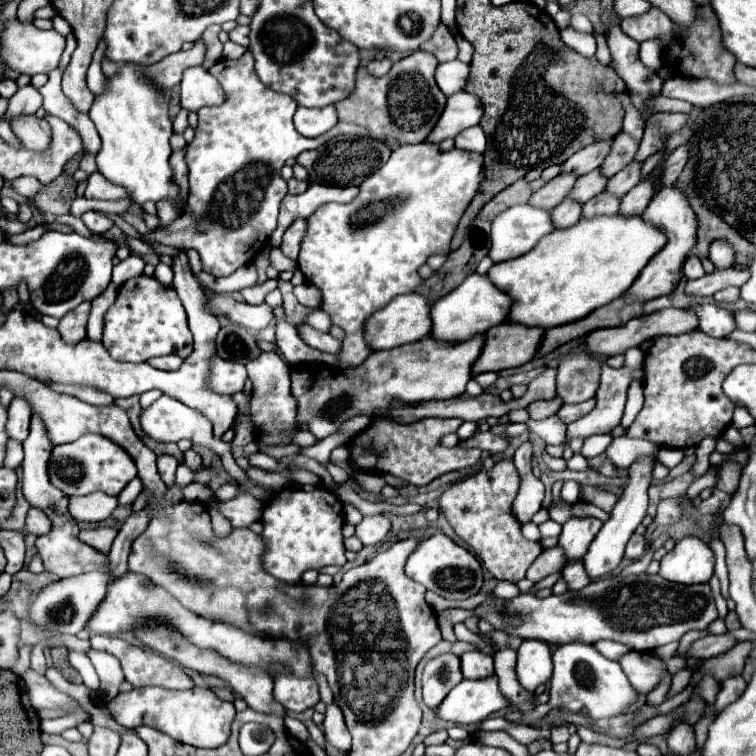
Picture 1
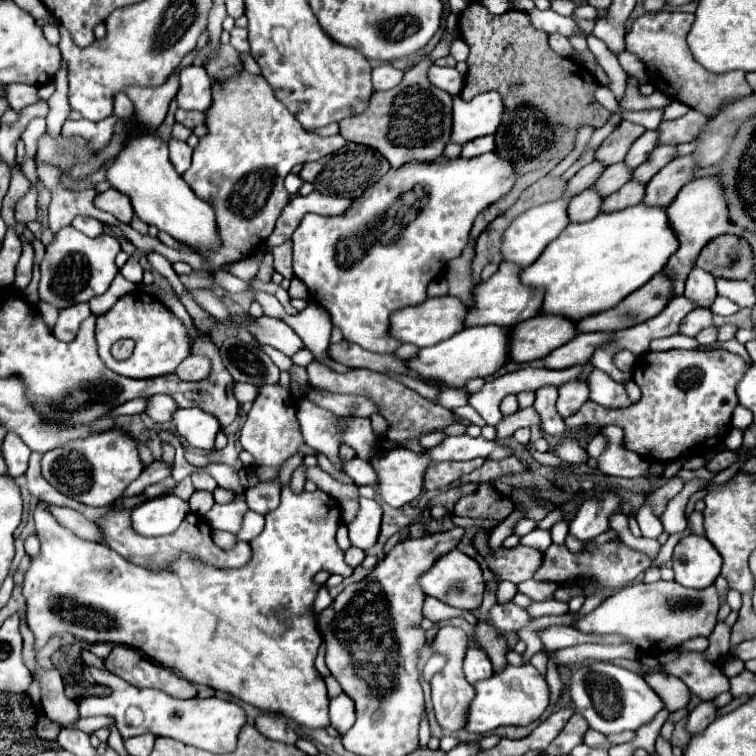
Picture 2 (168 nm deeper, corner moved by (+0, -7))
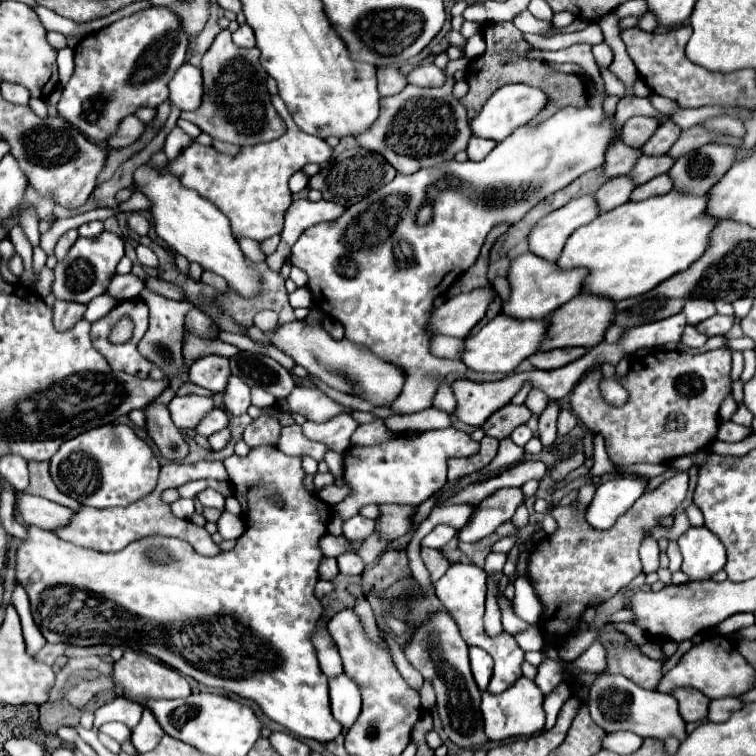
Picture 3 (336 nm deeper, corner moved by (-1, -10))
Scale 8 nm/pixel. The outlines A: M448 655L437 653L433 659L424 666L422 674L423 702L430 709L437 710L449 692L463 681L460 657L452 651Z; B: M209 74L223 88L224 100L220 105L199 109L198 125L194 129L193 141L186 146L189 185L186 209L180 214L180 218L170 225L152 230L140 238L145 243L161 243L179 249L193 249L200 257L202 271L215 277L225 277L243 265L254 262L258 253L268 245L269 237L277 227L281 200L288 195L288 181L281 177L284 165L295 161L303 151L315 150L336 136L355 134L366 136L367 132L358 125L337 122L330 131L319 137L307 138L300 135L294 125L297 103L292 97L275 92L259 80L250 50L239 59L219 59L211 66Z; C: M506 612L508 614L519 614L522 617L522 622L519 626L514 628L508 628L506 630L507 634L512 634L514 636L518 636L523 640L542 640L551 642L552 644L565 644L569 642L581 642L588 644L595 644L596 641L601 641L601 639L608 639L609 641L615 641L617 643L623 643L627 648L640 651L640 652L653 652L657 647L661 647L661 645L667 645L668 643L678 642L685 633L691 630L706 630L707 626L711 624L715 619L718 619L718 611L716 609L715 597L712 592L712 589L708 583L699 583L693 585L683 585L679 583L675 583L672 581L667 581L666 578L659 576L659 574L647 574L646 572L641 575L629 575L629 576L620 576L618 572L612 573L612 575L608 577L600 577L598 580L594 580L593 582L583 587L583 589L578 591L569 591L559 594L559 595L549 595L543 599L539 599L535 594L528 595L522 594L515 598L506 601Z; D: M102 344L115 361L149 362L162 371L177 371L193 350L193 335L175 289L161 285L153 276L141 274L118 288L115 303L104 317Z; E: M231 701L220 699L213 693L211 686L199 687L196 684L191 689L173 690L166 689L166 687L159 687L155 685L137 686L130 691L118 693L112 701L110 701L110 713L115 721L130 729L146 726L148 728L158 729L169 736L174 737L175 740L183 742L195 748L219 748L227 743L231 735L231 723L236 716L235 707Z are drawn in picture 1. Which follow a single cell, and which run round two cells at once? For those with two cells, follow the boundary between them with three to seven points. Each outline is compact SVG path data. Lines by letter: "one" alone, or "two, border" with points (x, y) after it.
A: one
B: one
C: one
D: two, border (183, 360), (177, 354), (164, 354), (152, 357), (147, 361)
E: one

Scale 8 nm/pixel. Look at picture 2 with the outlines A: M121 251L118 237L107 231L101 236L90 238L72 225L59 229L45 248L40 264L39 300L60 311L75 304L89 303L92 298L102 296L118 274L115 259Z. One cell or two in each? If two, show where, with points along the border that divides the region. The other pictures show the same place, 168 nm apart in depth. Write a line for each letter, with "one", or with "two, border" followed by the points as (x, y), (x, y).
A: one

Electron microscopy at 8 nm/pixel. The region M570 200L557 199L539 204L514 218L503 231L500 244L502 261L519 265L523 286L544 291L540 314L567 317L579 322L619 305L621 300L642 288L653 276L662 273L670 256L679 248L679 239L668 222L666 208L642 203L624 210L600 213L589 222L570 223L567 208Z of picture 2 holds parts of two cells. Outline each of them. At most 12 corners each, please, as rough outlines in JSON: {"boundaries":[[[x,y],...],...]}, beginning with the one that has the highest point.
{"boundaries":[[[570,200],[539,204],[503,231],[502,261],[530,267],[570,224]],[[642,203],[570,223],[523,286],[579,322],[662,273],[679,239]]]}

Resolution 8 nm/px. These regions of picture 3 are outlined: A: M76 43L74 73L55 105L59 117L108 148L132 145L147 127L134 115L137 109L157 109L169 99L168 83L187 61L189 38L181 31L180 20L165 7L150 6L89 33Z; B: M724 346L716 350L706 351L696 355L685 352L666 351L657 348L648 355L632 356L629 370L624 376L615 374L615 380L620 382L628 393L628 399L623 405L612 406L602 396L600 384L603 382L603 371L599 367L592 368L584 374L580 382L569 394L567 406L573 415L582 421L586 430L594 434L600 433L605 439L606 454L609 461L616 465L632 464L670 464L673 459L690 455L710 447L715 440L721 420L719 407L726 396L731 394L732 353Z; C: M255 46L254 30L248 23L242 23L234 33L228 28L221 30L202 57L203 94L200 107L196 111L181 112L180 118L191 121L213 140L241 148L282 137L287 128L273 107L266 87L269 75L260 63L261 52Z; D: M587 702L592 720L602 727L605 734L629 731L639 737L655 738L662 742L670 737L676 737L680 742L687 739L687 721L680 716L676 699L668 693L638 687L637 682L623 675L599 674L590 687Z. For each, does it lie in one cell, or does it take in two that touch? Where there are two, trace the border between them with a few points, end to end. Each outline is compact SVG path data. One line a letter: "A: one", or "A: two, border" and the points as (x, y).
A: two, border (133, 115), (129, 114), (119, 123), (116, 131), (108, 138), (106, 144)
B: one
C: two, border (232, 33), (231, 38), (238, 46), (254, 46)
D: one

